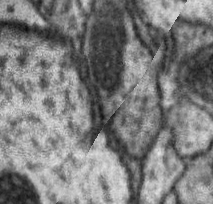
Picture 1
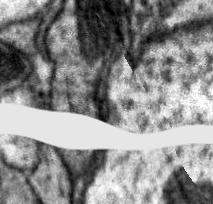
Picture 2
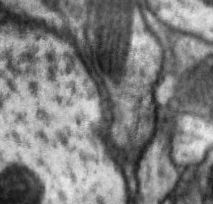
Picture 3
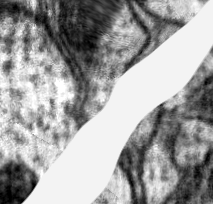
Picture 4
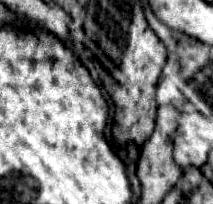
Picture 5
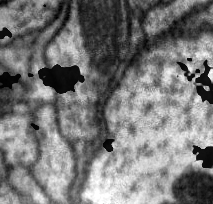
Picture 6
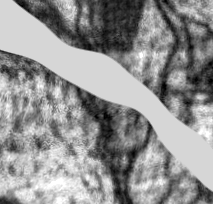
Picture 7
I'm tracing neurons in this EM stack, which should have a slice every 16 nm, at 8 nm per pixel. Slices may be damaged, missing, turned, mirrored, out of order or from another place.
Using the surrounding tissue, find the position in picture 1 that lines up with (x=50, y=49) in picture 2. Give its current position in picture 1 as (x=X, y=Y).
(x=162, y=59)

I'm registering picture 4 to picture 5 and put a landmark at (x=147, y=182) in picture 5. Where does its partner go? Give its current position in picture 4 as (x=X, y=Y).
(x=150, y=186)

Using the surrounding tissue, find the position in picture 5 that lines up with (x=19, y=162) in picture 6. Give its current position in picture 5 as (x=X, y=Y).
(x=193, y=162)

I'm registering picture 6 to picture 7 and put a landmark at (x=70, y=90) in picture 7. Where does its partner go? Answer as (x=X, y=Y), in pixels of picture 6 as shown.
(x=132, y=74)

